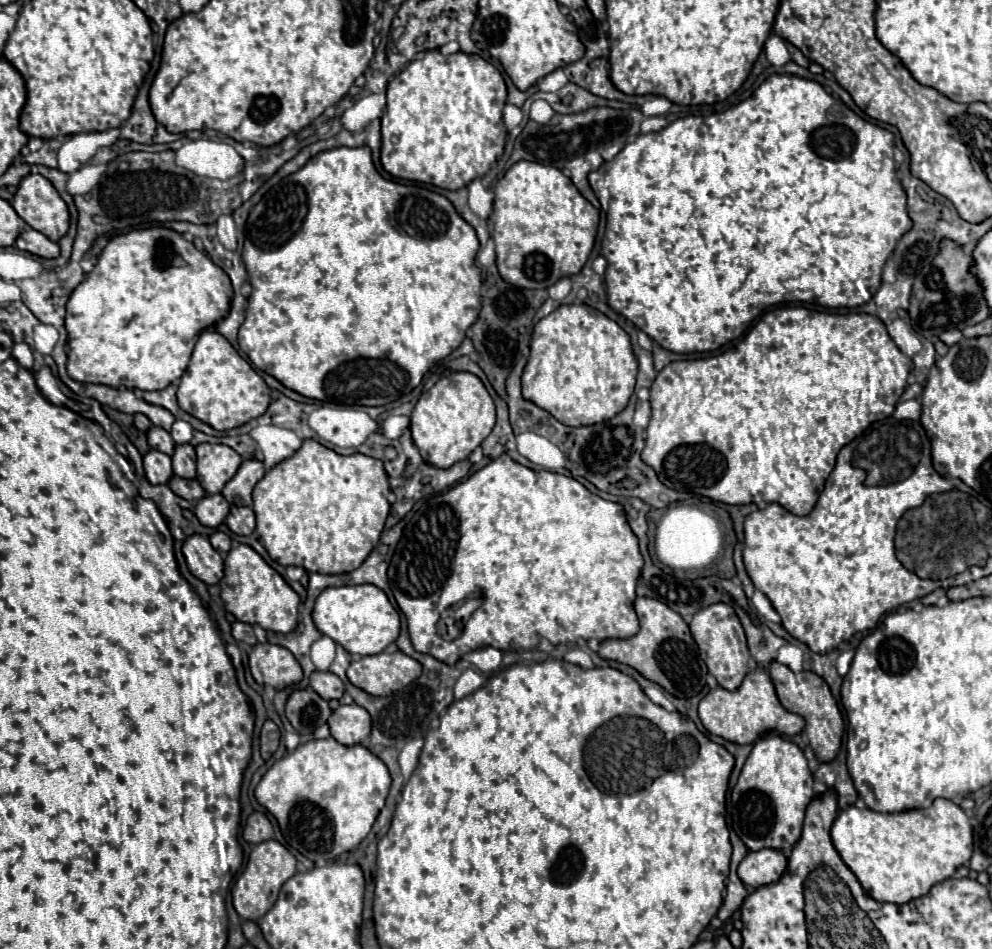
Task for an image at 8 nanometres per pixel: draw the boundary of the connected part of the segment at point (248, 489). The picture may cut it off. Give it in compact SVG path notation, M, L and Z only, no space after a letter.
M248 459L240 465L236 475L224 485L222 495L234 507L250 507L252 505L252 489L266 475L266 469L260 461Z

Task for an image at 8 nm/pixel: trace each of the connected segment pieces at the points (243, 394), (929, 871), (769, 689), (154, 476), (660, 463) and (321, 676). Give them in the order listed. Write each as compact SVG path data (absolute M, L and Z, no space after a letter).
M208 329L198 337L188 369L180 379L178 403L186 413L216 431L228 431L264 415L270 405L270 389L266 381L250 367L250 363L238 355L226 337Z
M936 799L924 811L904 811L904 813L876 813L872 809L848 807L842 811L832 825L832 843L844 863L854 871L860 885L882 903L904 905L912 899L924 897L932 885L942 883L954 875L960 865L966 865L972 857L972 825L966 813L948 799Z
M762 669L750 671L746 675L744 683L740 685L740 689L734 693L722 689L722 687L710 691L700 701L698 713L700 713L702 725L708 729L708 733L718 735L718 737L738 743L738 745L752 745L756 739L760 739L764 733L770 733L770 731L786 735L786 737L794 737L794 735L802 733L802 729L804 729L804 719L796 713L786 711L780 705L776 693L774 693L772 679Z
M150 451L144 457L144 471L152 485L168 485L172 479L172 459L160 451Z
M788 305L788 307L776 307L768 313L762 315L762 319L730 349L722 351L720 355L706 357L706 359L696 359L696 361L674 361L666 365L656 381L650 387L650 405L652 405L652 419L646 429L646 447L642 451L642 461L650 465L658 479L674 489L674 491L688 491L694 495L708 497L712 501L728 503L728 505L748 505L754 501L756 495L762 495L766 503L778 503L786 511L794 515L808 515L816 501L818 495L824 491L824 483L828 475L832 473L836 465L836 455L838 451L860 437L874 421L886 419L894 413L894 407L900 399L900 395L906 389L906 379L912 369L912 359L906 357L896 343L890 339L884 323L868 313L822 313L822 311L812 311L802 305Z
M314 671L314 675L310 677L310 687L326 701L330 699L340 699L344 695L344 683L334 675L334 673L320 673Z

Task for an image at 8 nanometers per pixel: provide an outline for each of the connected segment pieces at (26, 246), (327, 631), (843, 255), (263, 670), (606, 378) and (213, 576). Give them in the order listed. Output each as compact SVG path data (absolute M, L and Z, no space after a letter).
M26 229L18 241L16 241L16 247L20 251L26 251L26 253L32 253L36 257L42 257L42 259L56 259L60 255L60 247L50 241L46 235L34 231L34 229Z
M376 585L328 587L318 595L312 617L314 625L324 635L342 645L348 653L362 657L382 653L390 643L398 639L400 633L400 615L388 601L386 593Z
M770 75L756 91L750 99L742 101L740 105L724 111L724 113L718 113L718 115L710 115L710 117L684 117L684 119L676 119L674 123L670 123L668 127L664 127L662 131L658 133L648 133L648 135L640 135L634 143L628 143L612 161L606 161L602 163L600 169L596 169L594 173L588 175L588 181L590 181L590 187L594 191L594 195L598 197L602 209L606 211L606 235L602 239L602 257L608 261L608 267L606 267L606 273L604 273L604 281L606 281L606 291L608 291L608 305L624 315L626 319L630 319L638 329L642 329L650 339L654 339L660 347L668 349L668 351L674 351L674 353L682 353L682 355L688 355L688 353L712 353L712 351L718 351L720 347L724 347L726 343L734 341L734 339L740 339L748 327L764 313L768 311L770 307L774 305L780 305L780 303L816 303L816 305L822 305L822 307L860 307L864 303L868 303L878 287L882 285L882 267L886 263L886 259L890 257L890 253L894 251L896 243L900 241L900 237L904 233L910 231L912 227L912 221L908 217L908 211L906 211L906 193L900 185L900 179L896 175L896 163L894 163L894 135L878 125L872 125L868 121L864 121L862 117L858 117L852 109L848 109L842 101L836 101L832 95L828 95L820 83L816 81L810 81L810 79L802 79L802 77L794 77L794 75Z
M258 643L250 653L250 673L258 685L270 685L276 691L292 687L302 679L302 667L290 651L270 643Z
M562 305L534 327L522 395L562 425L586 427L612 419L628 405L636 375L638 361L622 327L588 305Z
M192 535L184 541L184 557L188 569L194 577L204 581L206 585L218 585L224 577L224 559L222 555L210 545L210 541L202 535Z

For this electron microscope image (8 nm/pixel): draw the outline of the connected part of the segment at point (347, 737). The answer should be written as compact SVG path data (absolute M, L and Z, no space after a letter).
M356 703L340 705L336 711L332 711L328 727L330 735L346 747L366 745L372 731L372 719L370 713L364 707L358 707Z

